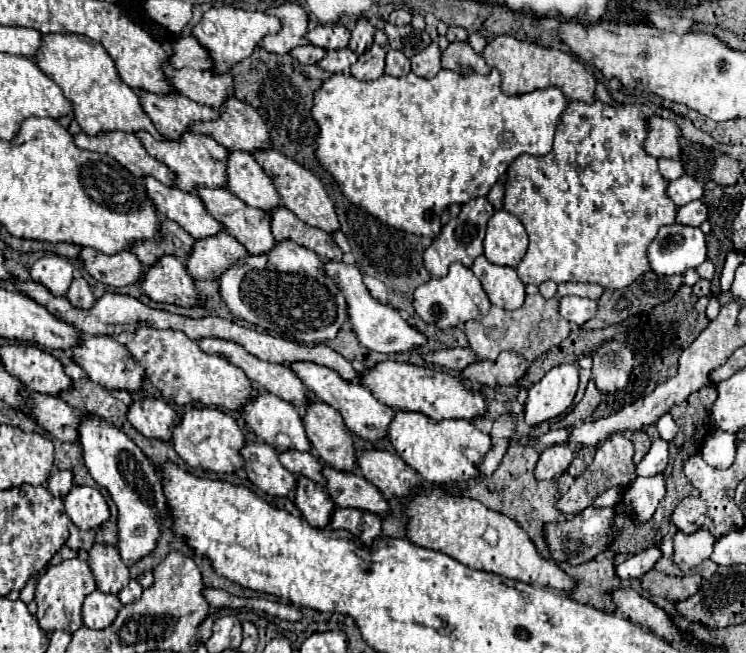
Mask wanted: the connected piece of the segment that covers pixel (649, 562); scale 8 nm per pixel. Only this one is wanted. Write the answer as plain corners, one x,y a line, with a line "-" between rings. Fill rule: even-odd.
658,546
648,548
648,550
644,550
644,552
640,552
640,554
630,556
628,560
620,562
620,564
616,566
616,574
618,574
620,580
642,578
642,576
656,564
658,558
660,558
660,550
658,550

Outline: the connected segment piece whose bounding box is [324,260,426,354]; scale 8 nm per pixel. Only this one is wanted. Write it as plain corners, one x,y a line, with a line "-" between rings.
330,260
330,262
324,262
324,270
336,282
336,286
342,290
346,304
348,304
348,320
362,346
376,350
376,352
392,354
392,352
410,352
416,346
422,346
426,342
426,338
416,328
412,328
406,320
400,318
398,310
394,310
388,304
384,306
370,296
370,292
366,290
366,286
362,282
362,272
356,266

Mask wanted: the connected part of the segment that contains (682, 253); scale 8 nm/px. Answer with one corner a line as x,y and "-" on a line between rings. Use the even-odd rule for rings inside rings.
670,224
662,226
654,242
646,250
650,268
656,274
684,274
688,268
698,268
706,260
706,242
700,228

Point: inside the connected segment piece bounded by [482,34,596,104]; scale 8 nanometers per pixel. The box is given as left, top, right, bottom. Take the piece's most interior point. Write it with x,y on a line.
524,67

